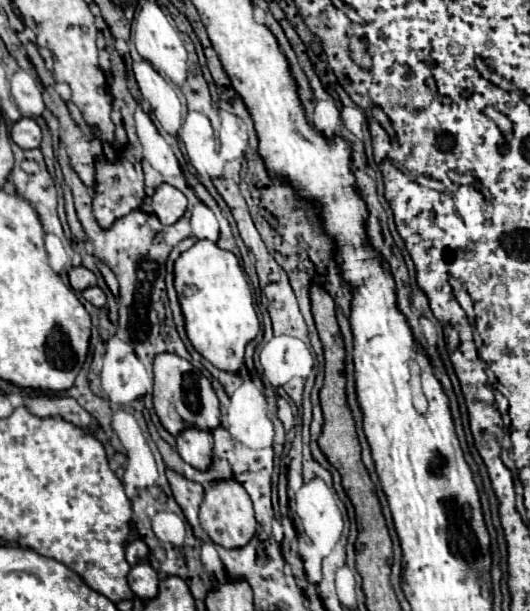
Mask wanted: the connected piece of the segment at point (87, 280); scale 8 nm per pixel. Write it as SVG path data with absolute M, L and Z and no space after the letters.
M73 267L69 271L69 281L71 281L71 287L75 291L83 291L87 287L95 287L95 283L97 283L95 275L85 267Z

